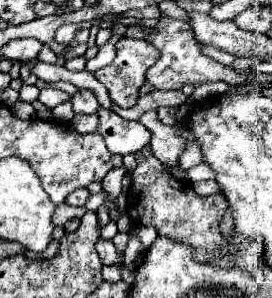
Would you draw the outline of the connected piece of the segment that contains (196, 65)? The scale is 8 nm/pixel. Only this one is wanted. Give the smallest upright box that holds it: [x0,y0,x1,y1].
[146,17,250,89]

